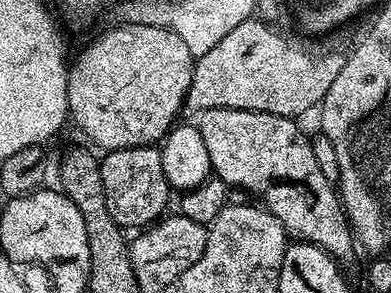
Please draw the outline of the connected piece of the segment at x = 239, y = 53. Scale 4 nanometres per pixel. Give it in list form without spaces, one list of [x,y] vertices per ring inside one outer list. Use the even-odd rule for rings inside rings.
[[[253,16],[237,24],[237,28],[231,29],[210,52],[205,52],[205,56],[196,58],[193,76],[189,80],[186,109],[191,109],[195,116],[209,108],[229,108],[265,112],[292,120],[298,119],[298,114],[306,110],[314,111],[322,103],[325,92],[329,92],[333,80],[337,80],[341,68],[345,68],[348,51],[343,50],[339,42],[325,42],[329,40],[311,40],[308,46],[302,46],[297,39],[286,38],[275,29],[274,25]]]

